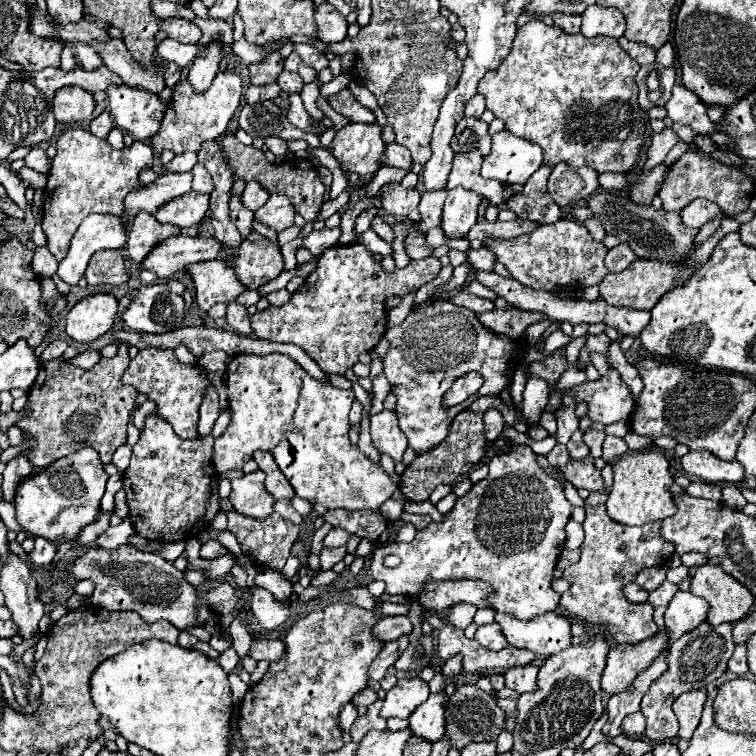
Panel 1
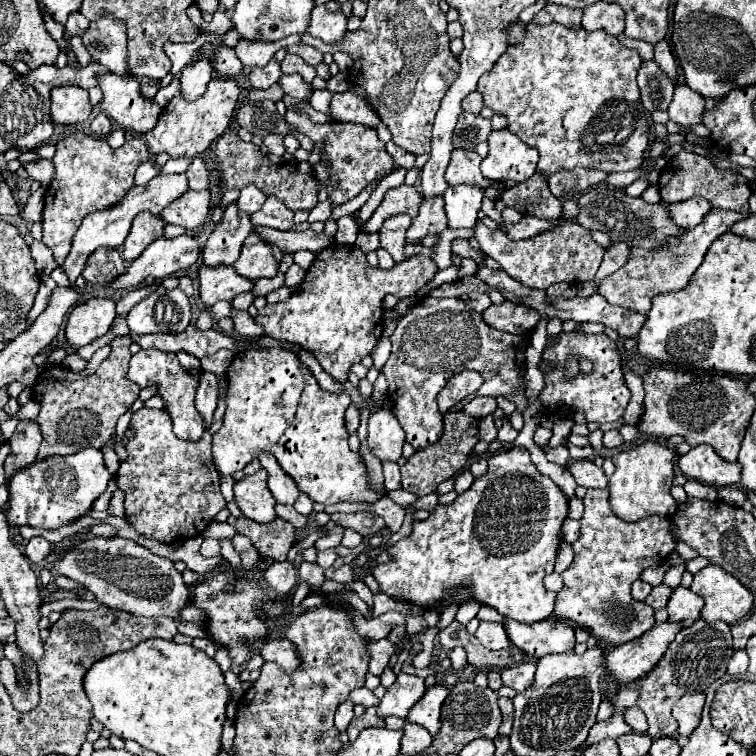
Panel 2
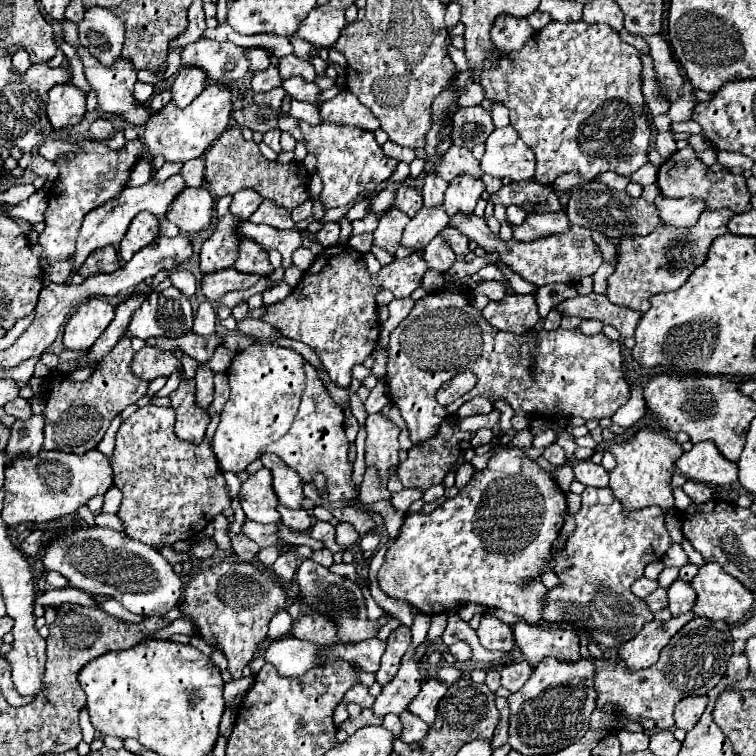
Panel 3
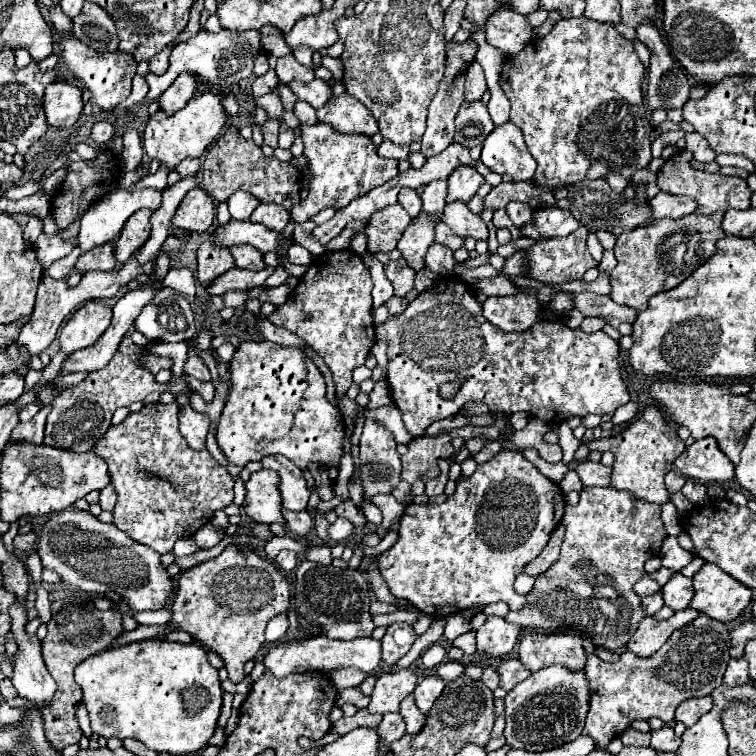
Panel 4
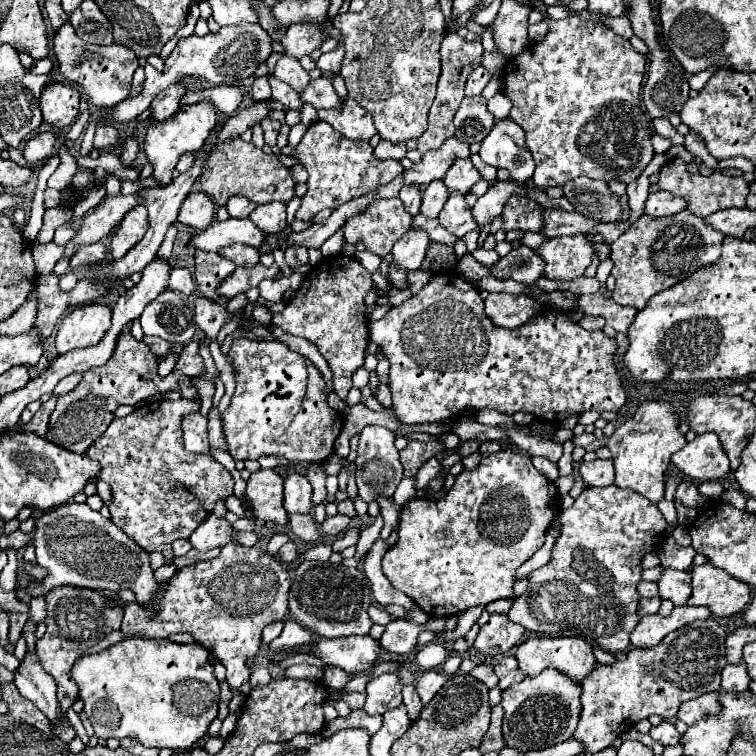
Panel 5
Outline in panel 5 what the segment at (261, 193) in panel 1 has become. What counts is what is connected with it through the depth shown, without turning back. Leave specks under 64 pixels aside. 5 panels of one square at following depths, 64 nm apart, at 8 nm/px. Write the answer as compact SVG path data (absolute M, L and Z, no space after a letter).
M232 196L226 204L232 218L248 218L248 214L256 208L256 202L244 198L244 196Z

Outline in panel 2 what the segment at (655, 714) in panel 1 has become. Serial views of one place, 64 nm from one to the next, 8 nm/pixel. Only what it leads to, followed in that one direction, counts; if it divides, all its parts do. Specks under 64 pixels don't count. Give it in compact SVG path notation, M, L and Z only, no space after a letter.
M696 620L696 624L682 628L674 642L668 646L656 668L652 668L648 674L640 676L640 696L636 706L646 714L648 718L648 734L656 740L660 736L674 736L678 730L676 720L672 718L672 708L676 700L684 694L696 694L706 692L708 684L718 680L726 674L726 664L732 656L732 636L730 626L726 622L704 622Z

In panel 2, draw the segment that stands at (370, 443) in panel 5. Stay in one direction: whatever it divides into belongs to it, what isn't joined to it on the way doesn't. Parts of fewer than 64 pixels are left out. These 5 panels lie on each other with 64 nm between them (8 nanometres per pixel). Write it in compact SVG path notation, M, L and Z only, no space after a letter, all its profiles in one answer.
M380 408L376 414L370 414L368 448L380 462L384 460L396 462L402 456L404 438L406 438L404 430L400 428L398 420L392 416L388 408Z

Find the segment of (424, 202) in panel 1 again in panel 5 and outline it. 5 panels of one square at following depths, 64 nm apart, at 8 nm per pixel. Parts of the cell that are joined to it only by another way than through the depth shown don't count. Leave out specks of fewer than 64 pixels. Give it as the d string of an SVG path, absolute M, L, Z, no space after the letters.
M408 230L404 238L400 238L392 248L392 262L406 270L418 270L428 246L428 234L420 230Z

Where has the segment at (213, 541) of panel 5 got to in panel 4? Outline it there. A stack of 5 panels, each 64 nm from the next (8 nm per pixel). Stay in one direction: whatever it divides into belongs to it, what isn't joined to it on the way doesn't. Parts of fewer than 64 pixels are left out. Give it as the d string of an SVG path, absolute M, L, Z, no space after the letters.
M208 522L208 524L204 524L204 528L200 528L192 538L194 538L194 542L196 542L202 550L206 550L206 548L212 548L212 546L220 544L224 536L226 536L224 530L220 530L220 528L214 526L212 522Z

